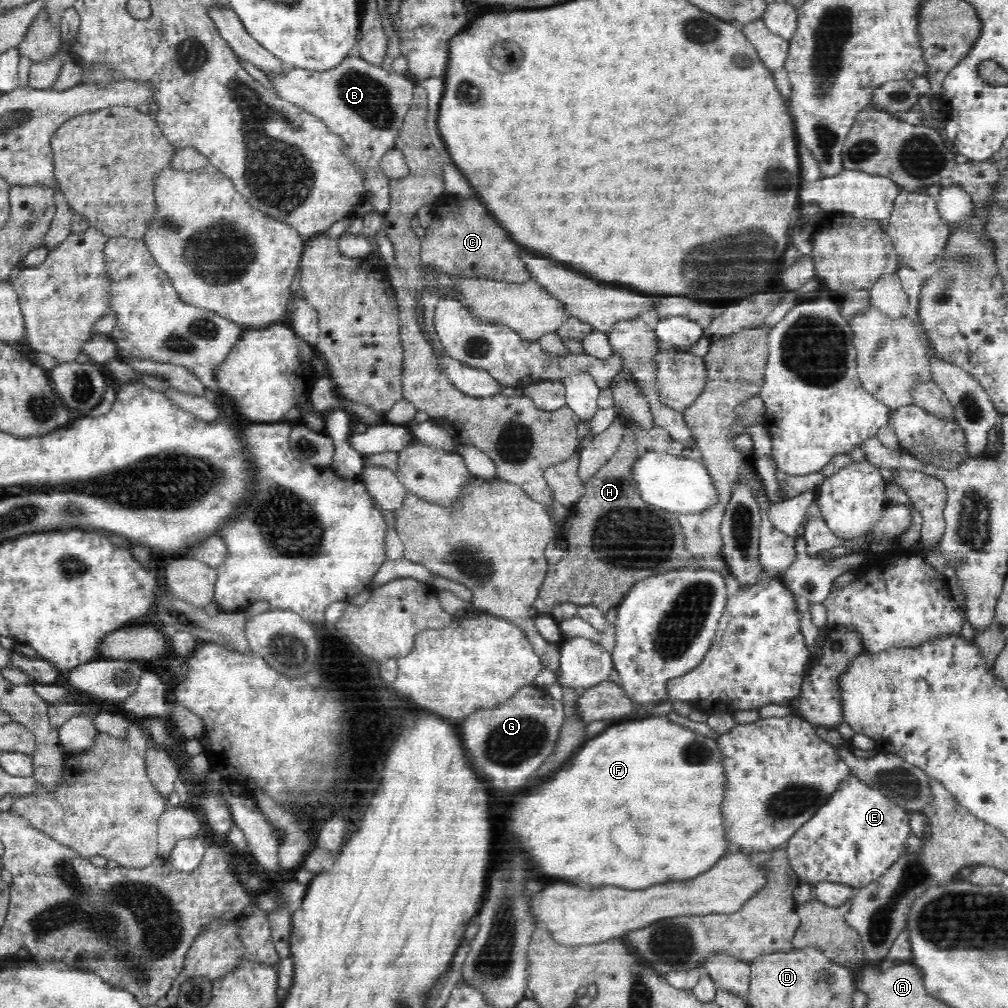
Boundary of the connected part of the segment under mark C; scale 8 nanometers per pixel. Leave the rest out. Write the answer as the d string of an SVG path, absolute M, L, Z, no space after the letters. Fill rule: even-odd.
M442 193L435 198L431 205L428 205L428 212L432 213L432 222L429 222L421 242L421 260L428 263L436 272L449 276L460 276L469 278L484 278L494 281L507 282L509 284L524 284L531 277L526 270L524 263L517 254L519 246L498 226L498 222L488 214L484 208L484 202L480 198L474 198L468 194L468 198L460 197L460 194Z

